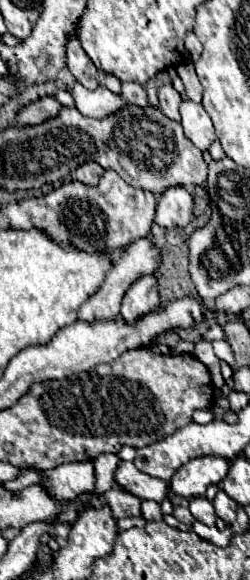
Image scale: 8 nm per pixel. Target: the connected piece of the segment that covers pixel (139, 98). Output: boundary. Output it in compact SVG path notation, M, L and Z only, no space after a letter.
M122 82L122 96L126 98L128 104L134 104L134 106L140 106L140 108L146 108L148 106L148 100L146 100L146 92L140 84L136 82Z

